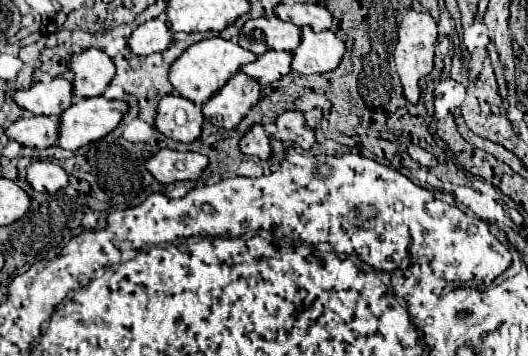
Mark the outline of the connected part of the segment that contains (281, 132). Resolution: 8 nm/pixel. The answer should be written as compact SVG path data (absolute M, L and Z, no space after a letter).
M286 111L276 119L276 139L292 141L300 145L304 151L310 151L316 143L314 131L306 125L306 119L300 111Z

